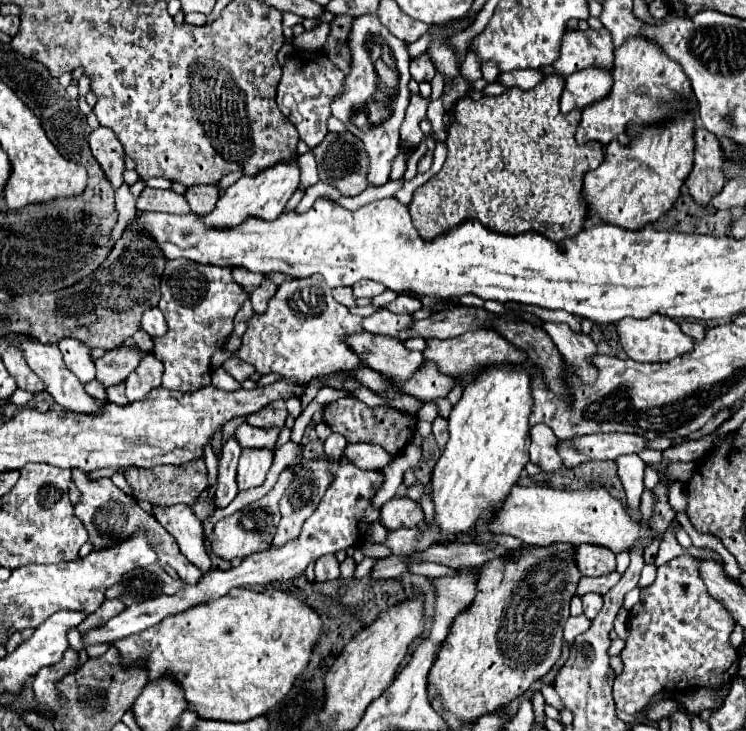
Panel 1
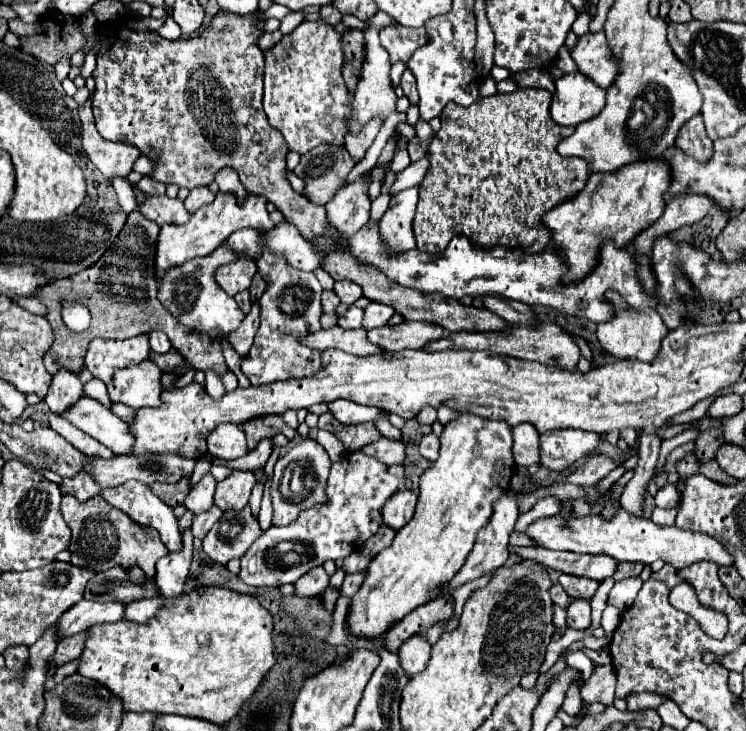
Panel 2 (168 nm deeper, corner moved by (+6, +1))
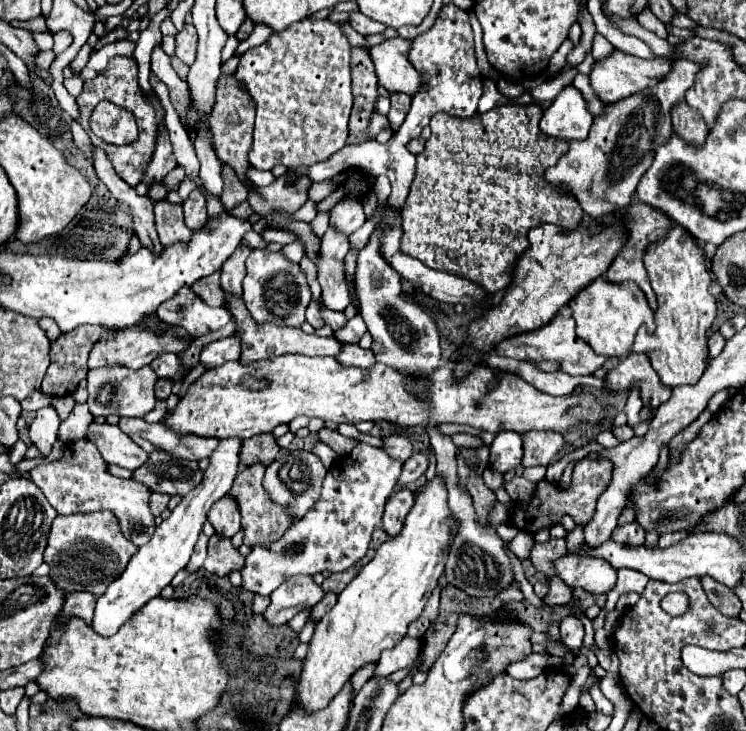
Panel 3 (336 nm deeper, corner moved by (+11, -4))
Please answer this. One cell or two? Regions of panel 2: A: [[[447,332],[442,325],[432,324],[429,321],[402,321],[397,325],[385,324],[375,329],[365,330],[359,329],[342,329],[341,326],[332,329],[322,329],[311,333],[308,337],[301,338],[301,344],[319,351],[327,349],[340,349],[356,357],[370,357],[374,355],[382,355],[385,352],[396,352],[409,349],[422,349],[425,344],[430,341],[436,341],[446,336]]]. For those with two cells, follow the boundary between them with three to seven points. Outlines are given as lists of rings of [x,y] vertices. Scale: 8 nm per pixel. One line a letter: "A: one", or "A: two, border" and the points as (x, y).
A: two, border (368, 330), (366, 337), (386, 351)

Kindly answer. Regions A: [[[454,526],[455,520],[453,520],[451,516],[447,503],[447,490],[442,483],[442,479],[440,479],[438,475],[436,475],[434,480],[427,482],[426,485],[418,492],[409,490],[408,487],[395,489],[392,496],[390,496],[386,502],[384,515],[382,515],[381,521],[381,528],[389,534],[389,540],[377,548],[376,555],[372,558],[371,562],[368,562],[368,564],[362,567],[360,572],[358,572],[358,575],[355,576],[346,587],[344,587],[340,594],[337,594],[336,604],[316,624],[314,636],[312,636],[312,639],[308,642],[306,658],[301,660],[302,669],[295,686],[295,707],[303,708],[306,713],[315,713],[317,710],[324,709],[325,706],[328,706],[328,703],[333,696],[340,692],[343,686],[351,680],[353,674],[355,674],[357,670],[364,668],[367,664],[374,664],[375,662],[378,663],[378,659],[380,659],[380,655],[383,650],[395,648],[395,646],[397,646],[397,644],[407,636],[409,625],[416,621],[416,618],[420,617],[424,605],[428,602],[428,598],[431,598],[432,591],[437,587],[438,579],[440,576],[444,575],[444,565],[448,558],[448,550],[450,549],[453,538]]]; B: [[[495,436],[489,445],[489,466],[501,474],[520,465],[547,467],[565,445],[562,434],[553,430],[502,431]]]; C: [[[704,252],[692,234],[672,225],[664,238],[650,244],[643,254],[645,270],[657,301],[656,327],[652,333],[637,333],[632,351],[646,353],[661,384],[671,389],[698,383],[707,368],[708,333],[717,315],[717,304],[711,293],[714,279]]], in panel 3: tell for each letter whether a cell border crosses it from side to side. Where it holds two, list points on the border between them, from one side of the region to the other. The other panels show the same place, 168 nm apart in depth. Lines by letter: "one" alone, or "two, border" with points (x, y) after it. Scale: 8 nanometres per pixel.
A: two, border (417, 492), (414, 503), (405, 516), (400, 531), (396, 535), (389, 537)
B: two, border (521, 433), (522, 449), (521, 464)
C: one

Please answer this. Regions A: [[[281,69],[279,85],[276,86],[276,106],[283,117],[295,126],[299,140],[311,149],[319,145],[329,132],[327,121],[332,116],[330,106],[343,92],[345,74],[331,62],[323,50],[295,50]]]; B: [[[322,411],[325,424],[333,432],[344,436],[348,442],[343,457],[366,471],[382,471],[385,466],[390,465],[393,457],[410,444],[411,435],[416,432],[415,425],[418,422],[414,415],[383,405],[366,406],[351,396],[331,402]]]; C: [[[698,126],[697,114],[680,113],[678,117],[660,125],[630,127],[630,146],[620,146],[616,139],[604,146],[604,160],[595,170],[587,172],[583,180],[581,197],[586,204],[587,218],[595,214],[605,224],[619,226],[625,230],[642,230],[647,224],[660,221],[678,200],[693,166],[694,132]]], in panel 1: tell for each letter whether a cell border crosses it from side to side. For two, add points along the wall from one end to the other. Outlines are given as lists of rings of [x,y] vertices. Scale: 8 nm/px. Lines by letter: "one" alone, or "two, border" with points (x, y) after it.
A: one
B: two, border (348, 443), (377, 443), (393, 456)
C: one

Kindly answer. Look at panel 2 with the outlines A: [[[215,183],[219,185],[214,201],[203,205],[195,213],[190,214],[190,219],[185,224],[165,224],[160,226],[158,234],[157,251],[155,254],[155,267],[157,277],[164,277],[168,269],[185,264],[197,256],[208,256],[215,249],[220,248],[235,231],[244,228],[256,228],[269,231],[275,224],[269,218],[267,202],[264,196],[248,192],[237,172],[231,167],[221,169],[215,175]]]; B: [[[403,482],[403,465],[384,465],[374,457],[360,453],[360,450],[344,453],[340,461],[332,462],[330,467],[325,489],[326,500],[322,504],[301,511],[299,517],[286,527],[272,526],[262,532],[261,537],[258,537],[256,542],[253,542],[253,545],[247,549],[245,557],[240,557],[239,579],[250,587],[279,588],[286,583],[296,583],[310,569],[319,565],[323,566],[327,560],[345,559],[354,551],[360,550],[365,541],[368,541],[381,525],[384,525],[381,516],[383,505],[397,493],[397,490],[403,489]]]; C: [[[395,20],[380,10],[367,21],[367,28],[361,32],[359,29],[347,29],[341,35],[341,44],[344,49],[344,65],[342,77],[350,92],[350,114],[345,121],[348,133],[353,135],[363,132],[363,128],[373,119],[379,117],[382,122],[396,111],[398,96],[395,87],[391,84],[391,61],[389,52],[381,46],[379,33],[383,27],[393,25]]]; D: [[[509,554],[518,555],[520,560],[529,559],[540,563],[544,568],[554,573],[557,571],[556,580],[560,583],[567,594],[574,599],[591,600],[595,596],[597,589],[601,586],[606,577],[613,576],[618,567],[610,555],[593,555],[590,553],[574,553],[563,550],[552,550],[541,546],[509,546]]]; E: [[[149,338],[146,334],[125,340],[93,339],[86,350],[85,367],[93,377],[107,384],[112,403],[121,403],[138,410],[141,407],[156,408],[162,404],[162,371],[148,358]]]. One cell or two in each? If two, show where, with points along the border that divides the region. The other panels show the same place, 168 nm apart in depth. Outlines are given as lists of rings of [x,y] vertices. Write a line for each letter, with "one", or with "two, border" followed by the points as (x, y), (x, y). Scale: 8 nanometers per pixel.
A: two, border (219, 191), (233, 192), (239, 198), (242, 198), (247, 191)
B: one
C: two, border (362, 32), (363, 60), (357, 82), (351, 93)
D: two, border (557, 575), (567, 573), (601, 581)
E: two, border (147, 358), (132, 365), (119, 368), (112, 375), (112, 380), (107, 384)

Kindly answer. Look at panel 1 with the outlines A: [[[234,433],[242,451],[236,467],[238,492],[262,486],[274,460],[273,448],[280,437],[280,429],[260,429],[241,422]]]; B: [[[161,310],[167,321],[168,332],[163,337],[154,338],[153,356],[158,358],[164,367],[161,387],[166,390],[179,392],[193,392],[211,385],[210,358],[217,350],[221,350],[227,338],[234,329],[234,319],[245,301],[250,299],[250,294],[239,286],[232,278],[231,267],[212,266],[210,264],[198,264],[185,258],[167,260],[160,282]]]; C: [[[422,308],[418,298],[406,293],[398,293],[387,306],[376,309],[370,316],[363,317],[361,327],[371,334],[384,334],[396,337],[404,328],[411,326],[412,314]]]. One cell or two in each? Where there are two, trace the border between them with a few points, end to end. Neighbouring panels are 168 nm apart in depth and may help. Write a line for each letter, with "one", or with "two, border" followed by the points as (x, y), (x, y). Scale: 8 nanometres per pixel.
A: two, border (272, 449), (246, 448), (242, 451)
B: one
C: two, border (383, 307), (394, 313), (407, 313), (411, 315)

